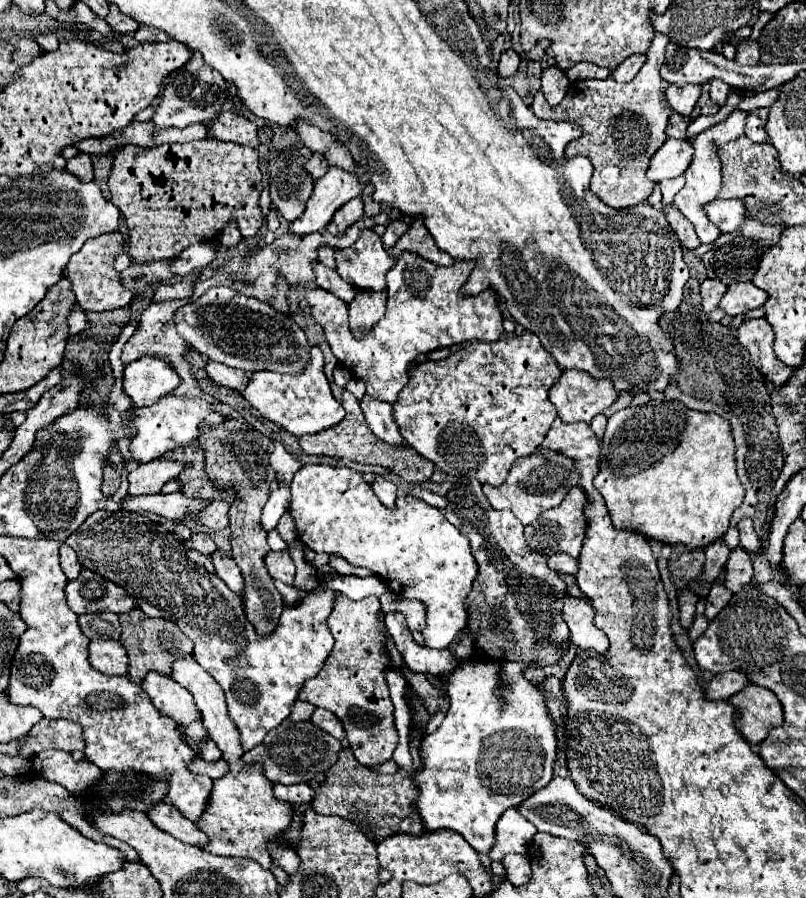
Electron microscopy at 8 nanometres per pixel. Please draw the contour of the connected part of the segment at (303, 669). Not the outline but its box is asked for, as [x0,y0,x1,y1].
[66,500,336,752]

